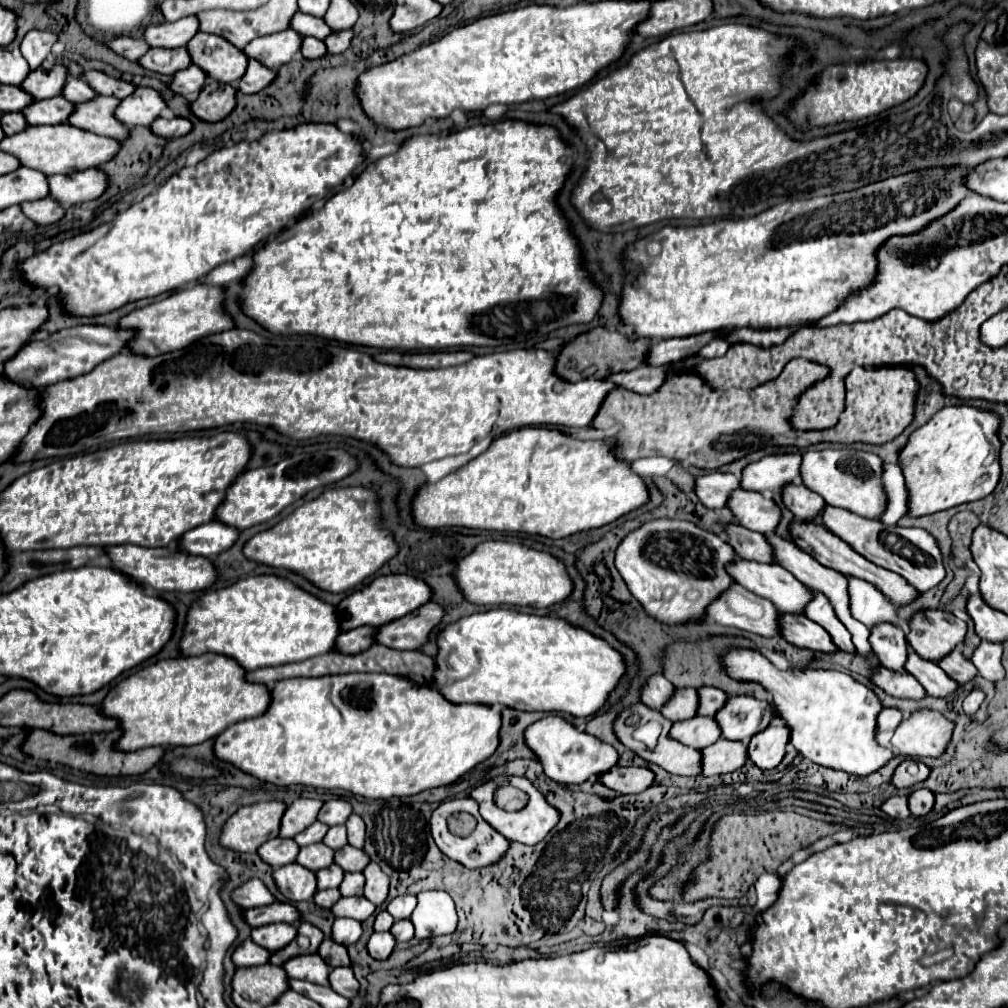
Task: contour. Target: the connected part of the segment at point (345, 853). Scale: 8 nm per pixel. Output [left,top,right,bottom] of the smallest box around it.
[335,845,371,871]

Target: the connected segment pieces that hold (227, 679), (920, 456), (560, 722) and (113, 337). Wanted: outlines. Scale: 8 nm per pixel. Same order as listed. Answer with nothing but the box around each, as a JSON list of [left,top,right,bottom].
[[101,653,271,751],[899,405,999,517],[525,713,619,785],[5,325,135,387]]

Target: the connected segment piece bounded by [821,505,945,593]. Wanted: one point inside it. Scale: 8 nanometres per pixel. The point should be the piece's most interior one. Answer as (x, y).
(913, 553)

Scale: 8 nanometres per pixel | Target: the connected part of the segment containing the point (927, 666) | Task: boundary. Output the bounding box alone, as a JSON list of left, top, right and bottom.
[905,651,959,697]

